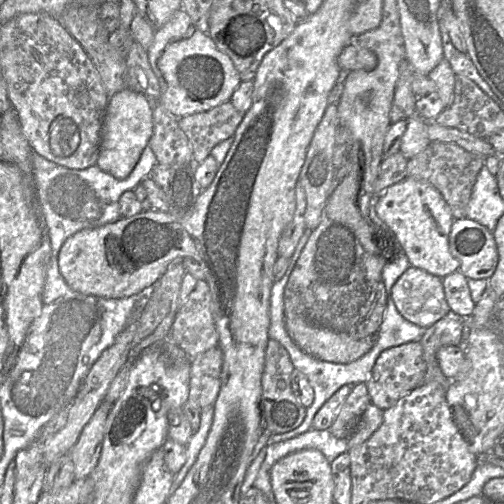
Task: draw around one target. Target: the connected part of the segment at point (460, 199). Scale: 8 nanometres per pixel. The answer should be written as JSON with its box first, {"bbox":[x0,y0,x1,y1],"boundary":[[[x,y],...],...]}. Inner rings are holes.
{"bbox":[406,142,484,219],"boundary":[[[431,142],[408,161],[406,174],[407,177],[425,181],[434,186],[447,202],[454,219],[462,219],[466,216],[473,186],[484,164],[483,156],[455,143]]]}

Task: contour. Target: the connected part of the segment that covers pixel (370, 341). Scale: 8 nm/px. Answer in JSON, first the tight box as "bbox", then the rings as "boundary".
{"bbox":[285,318,375,363],"boundary":[[[287,318],[285,326],[292,340],[302,351],[319,360],[332,363],[353,362],[365,355],[375,343],[375,336],[356,339],[346,333],[312,324],[304,318]]]}

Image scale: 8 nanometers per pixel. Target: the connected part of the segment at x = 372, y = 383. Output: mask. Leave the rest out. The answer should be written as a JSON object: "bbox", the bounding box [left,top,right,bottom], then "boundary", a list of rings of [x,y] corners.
{"bbox":[366,341,426,411],"boundary":[[[410,341],[384,350],[377,358],[366,383],[371,403],[383,411],[392,407],[399,398],[424,383],[425,373],[426,363],[420,341]]]}

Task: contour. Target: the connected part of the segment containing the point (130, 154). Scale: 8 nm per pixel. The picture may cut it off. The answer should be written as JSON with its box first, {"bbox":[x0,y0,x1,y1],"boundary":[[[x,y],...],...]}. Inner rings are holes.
{"bbox":[96,88,153,180],"boundary":[[[125,88],[109,97],[102,121],[96,165],[122,180],[130,175],[153,133],[153,100],[143,93]]]}

